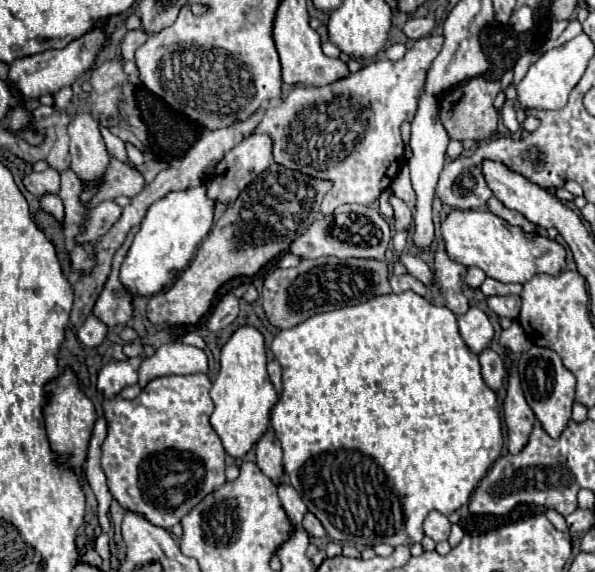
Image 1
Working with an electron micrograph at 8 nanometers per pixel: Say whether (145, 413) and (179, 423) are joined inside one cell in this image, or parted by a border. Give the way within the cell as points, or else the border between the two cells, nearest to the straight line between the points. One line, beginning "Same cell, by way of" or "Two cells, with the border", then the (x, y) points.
Same cell, by way of (153, 432)

